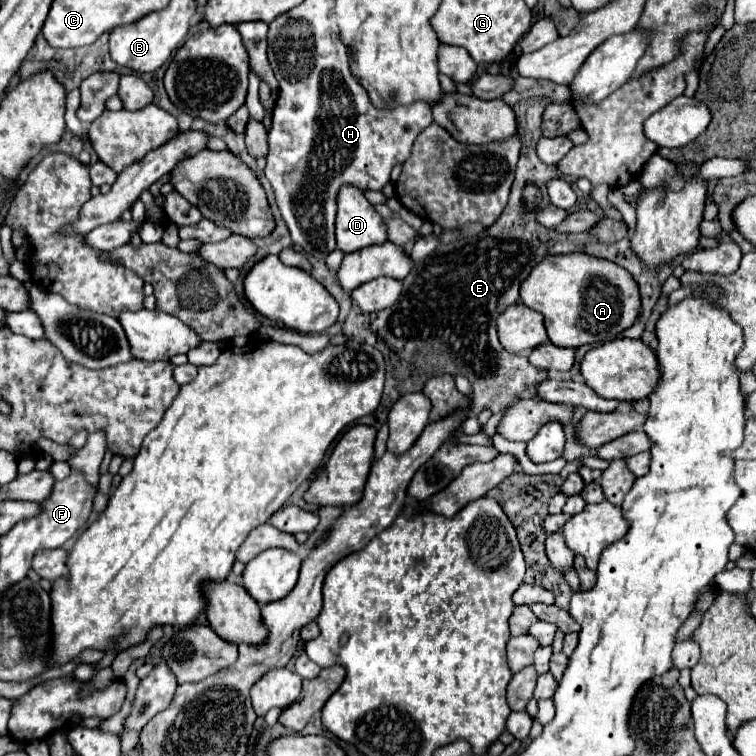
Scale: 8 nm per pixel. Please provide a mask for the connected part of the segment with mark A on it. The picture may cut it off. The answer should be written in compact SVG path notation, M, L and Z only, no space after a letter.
M563 254L563 256L549 256L545 262L539 262L529 278L521 284L521 302L543 314L545 328L549 334L551 344L561 348L579 348L583 344L603 344L617 338L623 330L631 328L641 312L641 298L639 288L633 276L607 260L589 258L587 254Z

